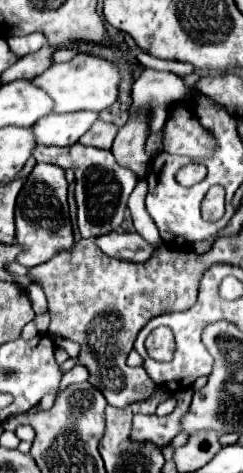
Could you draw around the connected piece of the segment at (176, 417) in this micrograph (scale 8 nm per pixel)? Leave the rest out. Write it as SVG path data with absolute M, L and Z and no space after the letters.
M192 388L176 392L178 406L172 414L168 416L144 416L136 414L134 416L134 426L132 426L132 436L134 440L150 440L158 446L166 446L172 442L172 438L182 430L182 416L190 410L192 402Z

